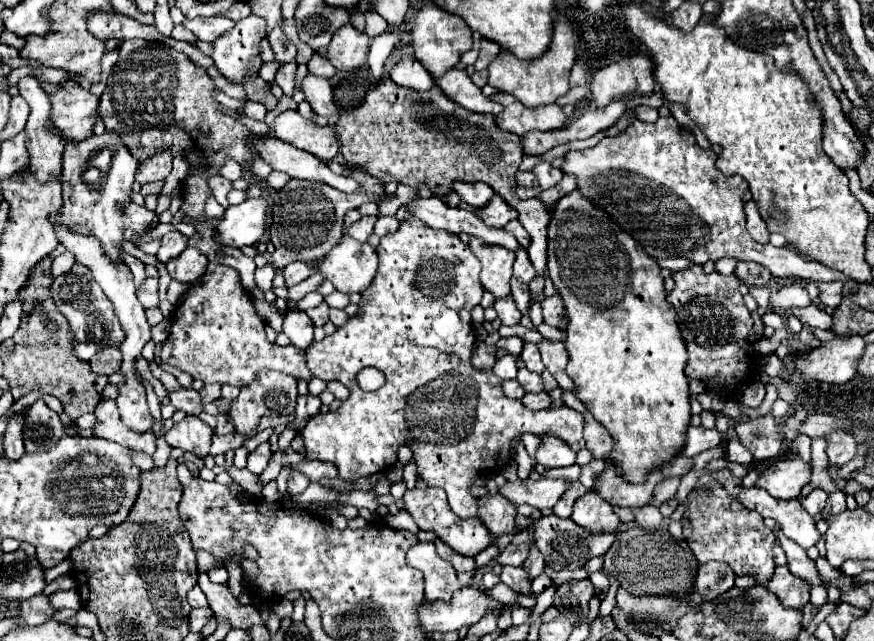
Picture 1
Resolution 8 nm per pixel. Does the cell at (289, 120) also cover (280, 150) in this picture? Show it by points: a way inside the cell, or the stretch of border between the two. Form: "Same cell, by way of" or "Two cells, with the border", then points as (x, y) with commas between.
Two cells, with the border (271, 134), (327, 162)

